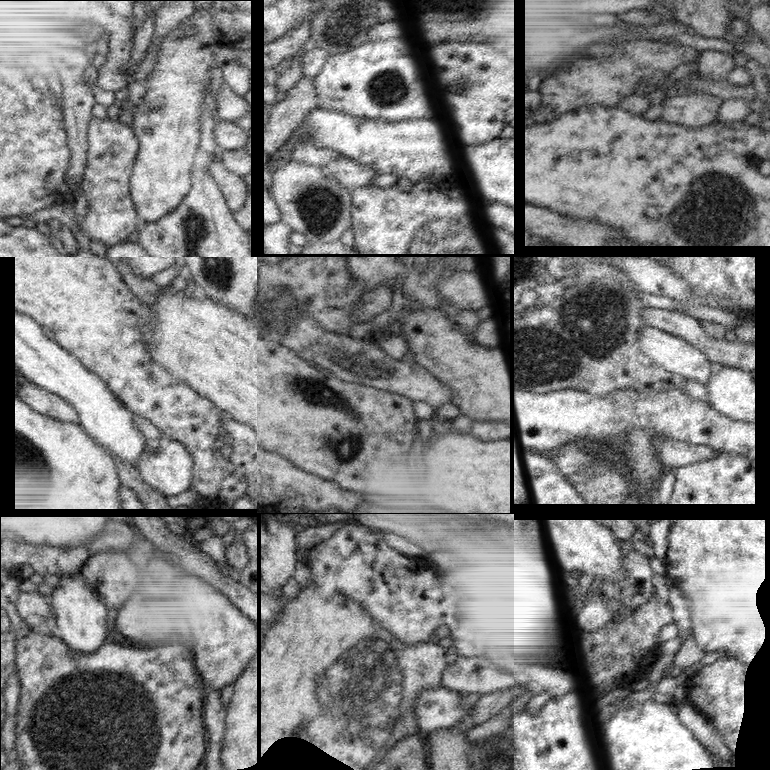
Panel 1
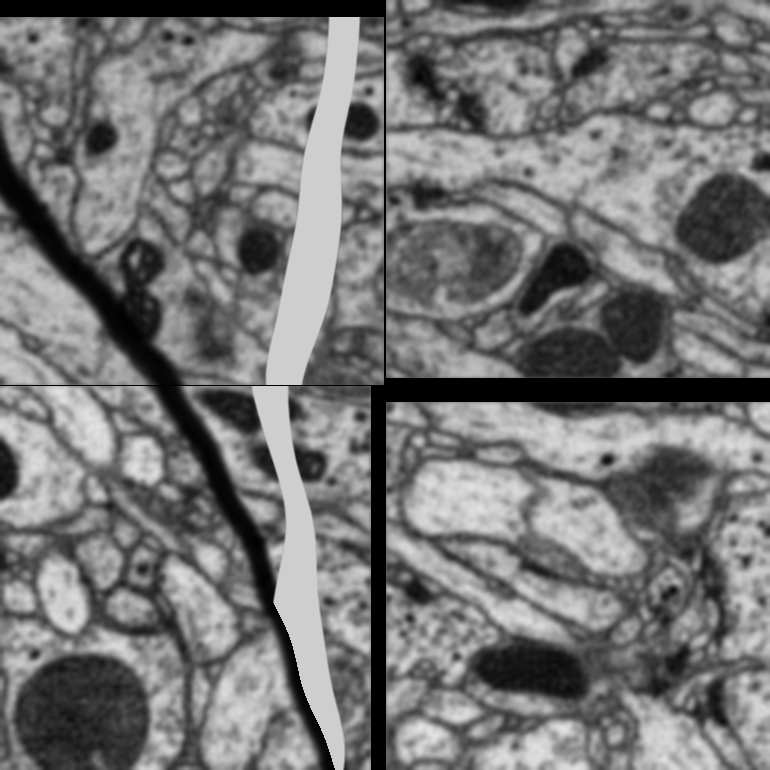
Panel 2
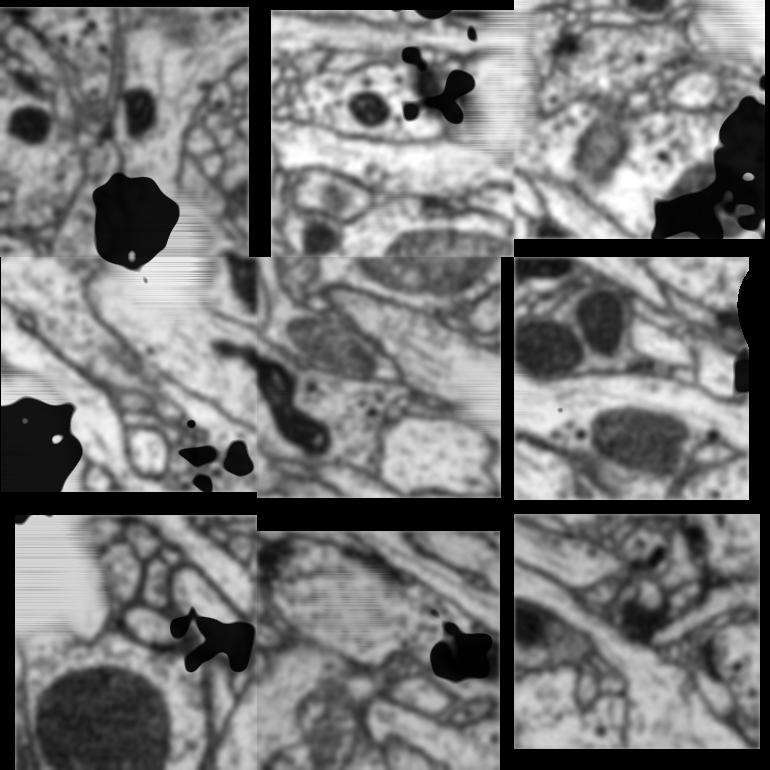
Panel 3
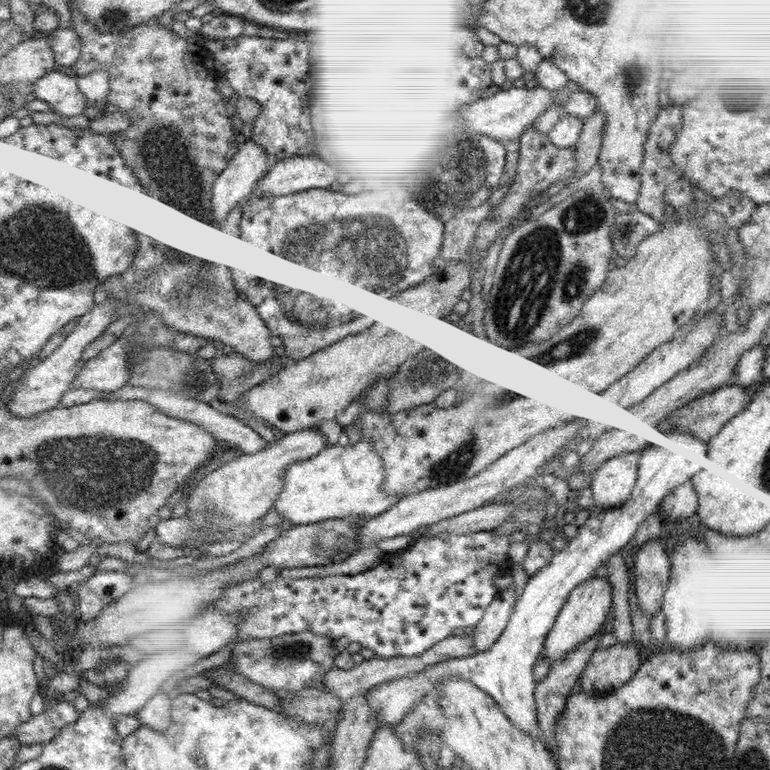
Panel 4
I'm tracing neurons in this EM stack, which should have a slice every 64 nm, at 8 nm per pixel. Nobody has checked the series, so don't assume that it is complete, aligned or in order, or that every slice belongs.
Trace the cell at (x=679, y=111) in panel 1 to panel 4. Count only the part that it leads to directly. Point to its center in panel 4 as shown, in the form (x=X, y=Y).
(x=60, y=90)

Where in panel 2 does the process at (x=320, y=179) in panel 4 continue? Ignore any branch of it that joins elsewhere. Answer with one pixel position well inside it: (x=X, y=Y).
(x=523, y=204)

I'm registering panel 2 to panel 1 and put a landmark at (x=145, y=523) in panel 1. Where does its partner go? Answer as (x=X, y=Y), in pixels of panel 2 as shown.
(x=130, y=509)

